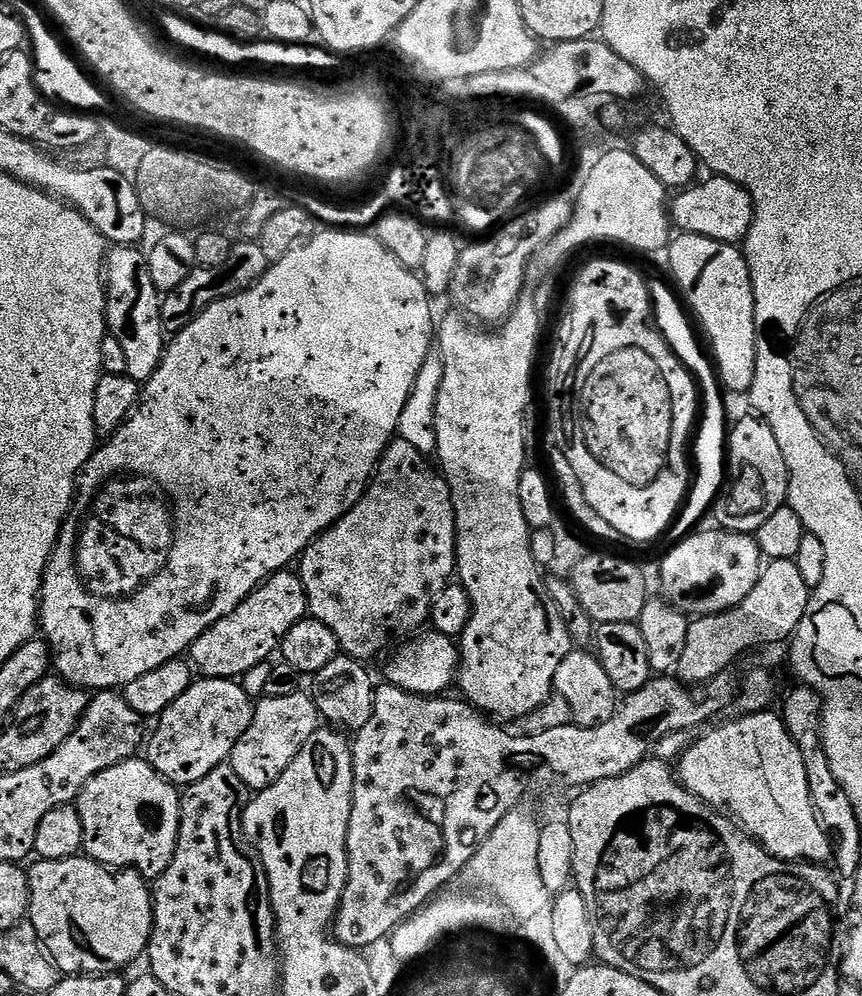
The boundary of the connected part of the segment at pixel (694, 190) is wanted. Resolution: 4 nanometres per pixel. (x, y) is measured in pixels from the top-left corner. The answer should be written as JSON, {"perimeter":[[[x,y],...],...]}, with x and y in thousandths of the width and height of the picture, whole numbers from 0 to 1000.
{"perimeter":[[[823,176],[820,180],[792,190],[785,196],[789,198],[778,202],[777,220],[790,234],[799,233],[828,239],[839,245],[857,246],[868,237],[875,219],[870,195],[856,187],[856,183],[847,183],[847,179]]]}

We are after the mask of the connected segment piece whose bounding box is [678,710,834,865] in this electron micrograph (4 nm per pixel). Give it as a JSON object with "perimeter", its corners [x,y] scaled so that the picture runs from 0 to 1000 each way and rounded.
{"perimeter":[[[892,713],[881,715],[879,717],[870,717],[862,719],[855,723],[846,722],[845,727],[840,727],[836,731],[831,731],[827,735],[818,737],[813,743],[807,743],[794,755],[794,760],[789,763],[789,771],[787,767],[787,782],[794,788],[796,793],[800,793],[816,807],[820,807],[824,811],[829,811],[833,815],[843,817],[848,822],[853,823],[872,842],[878,843],[890,855],[896,859],[901,859],[905,863],[926,863],[929,865],[941,865],[943,867],[955,868],[957,865],[964,864],[968,859],[968,848],[965,840],[961,838],[951,821],[947,817],[947,810],[942,804],[942,794],[940,793],[940,785],[935,779],[935,765],[930,761],[930,753],[926,753],[926,749],[921,745],[921,741],[916,741],[916,737],[910,728],[910,720],[904,714]]]}

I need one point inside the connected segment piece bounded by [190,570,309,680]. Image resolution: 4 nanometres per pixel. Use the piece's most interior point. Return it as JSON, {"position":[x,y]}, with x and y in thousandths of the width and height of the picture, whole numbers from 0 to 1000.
{"position":[274,647]}

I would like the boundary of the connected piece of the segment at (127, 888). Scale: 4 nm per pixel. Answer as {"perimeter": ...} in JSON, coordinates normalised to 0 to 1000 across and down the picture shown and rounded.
{"perimeter":[[[96,858],[82,859],[75,863],[48,863],[41,864],[42,868],[32,876],[32,885],[37,894],[37,911],[35,913],[35,927],[39,934],[44,934],[44,942],[55,950],[56,957],[60,959],[60,965],[70,971],[71,977],[92,978],[94,980],[114,980],[117,978],[135,978],[139,972],[148,972],[158,963],[166,961],[172,955],[172,948],[176,944],[176,892],[173,885],[160,876],[152,873],[131,873],[122,868],[114,867],[109,863]]]}

